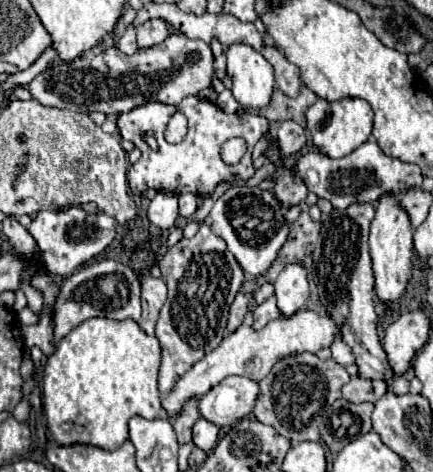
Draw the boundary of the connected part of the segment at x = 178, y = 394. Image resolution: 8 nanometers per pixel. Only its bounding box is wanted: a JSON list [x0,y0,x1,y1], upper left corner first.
[161,309,337,417]

